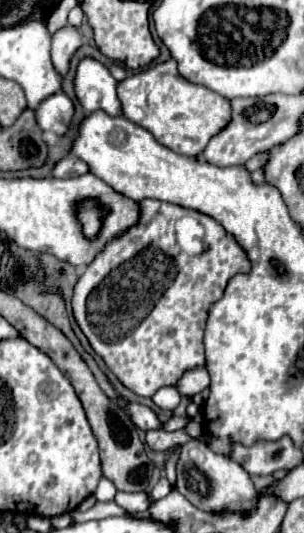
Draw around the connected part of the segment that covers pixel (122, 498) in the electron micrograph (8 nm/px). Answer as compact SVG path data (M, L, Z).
M119 492L115 496L115 502L125 508L127 512L145 512L149 510L151 502L147 500L147 492L135 492L135 494L127 494L127 492Z

